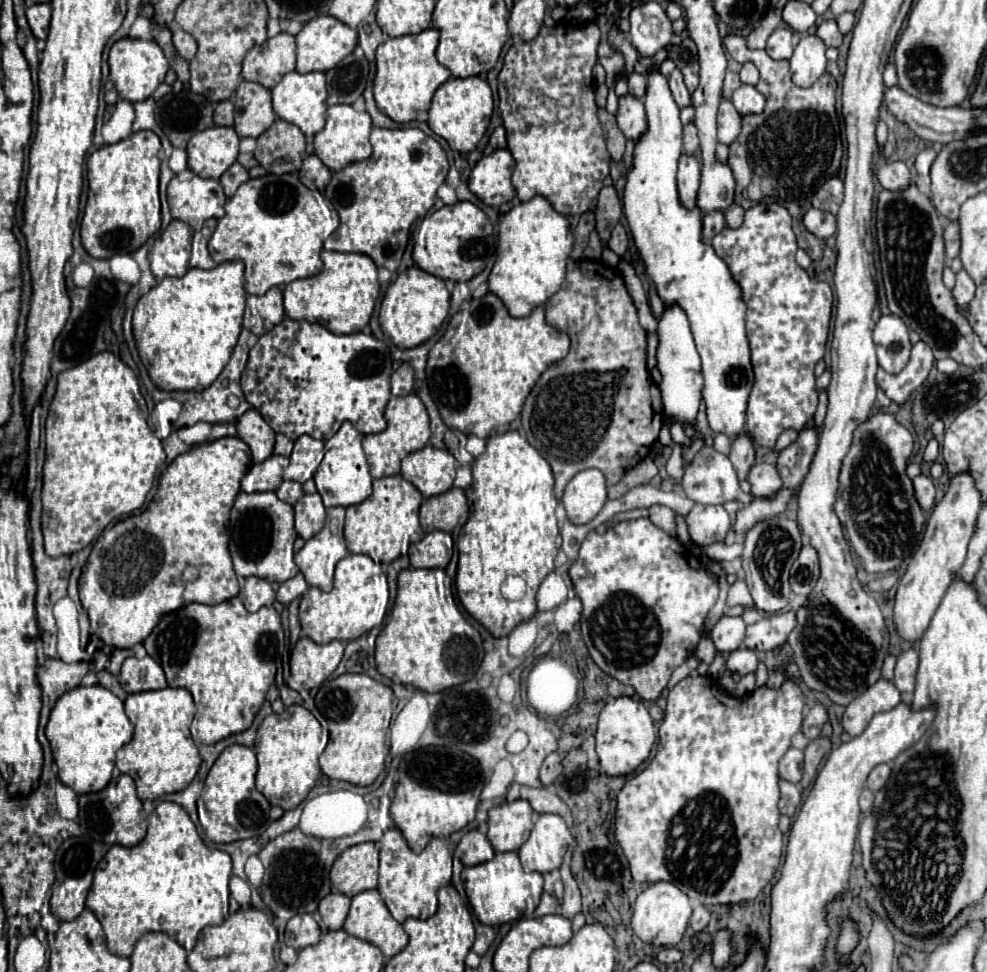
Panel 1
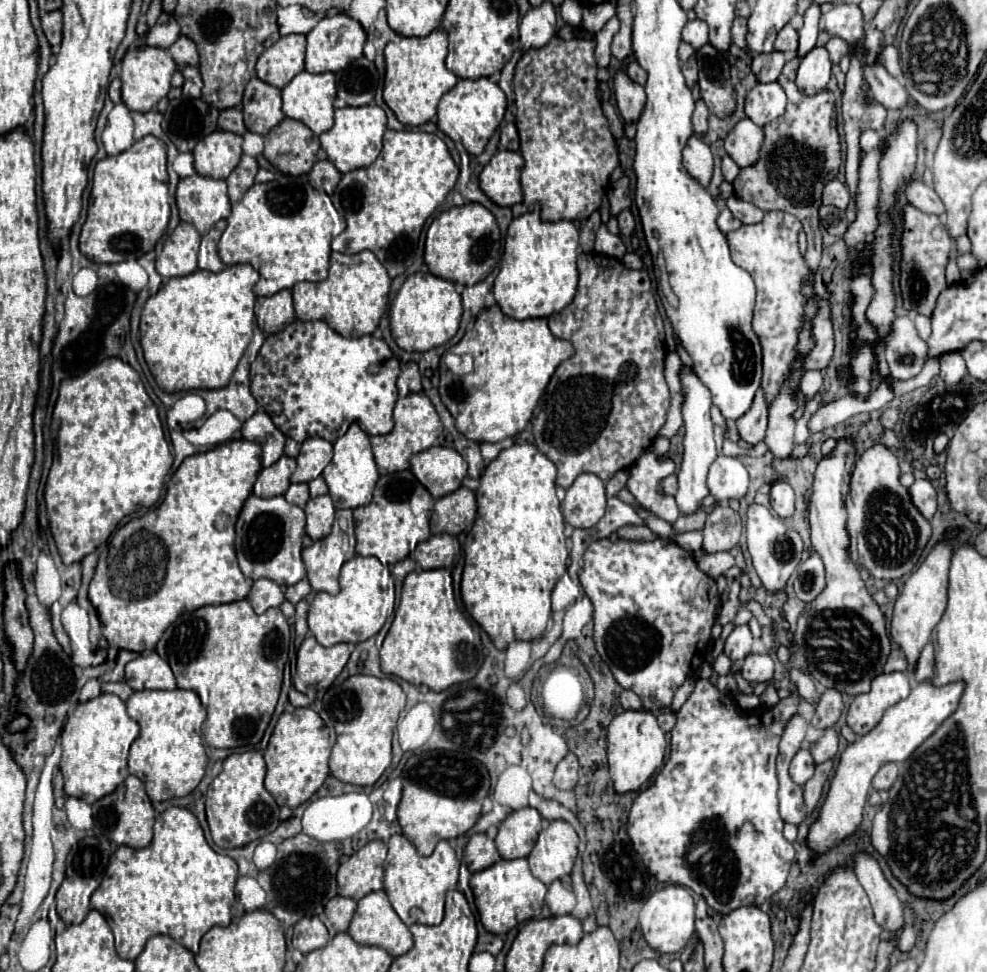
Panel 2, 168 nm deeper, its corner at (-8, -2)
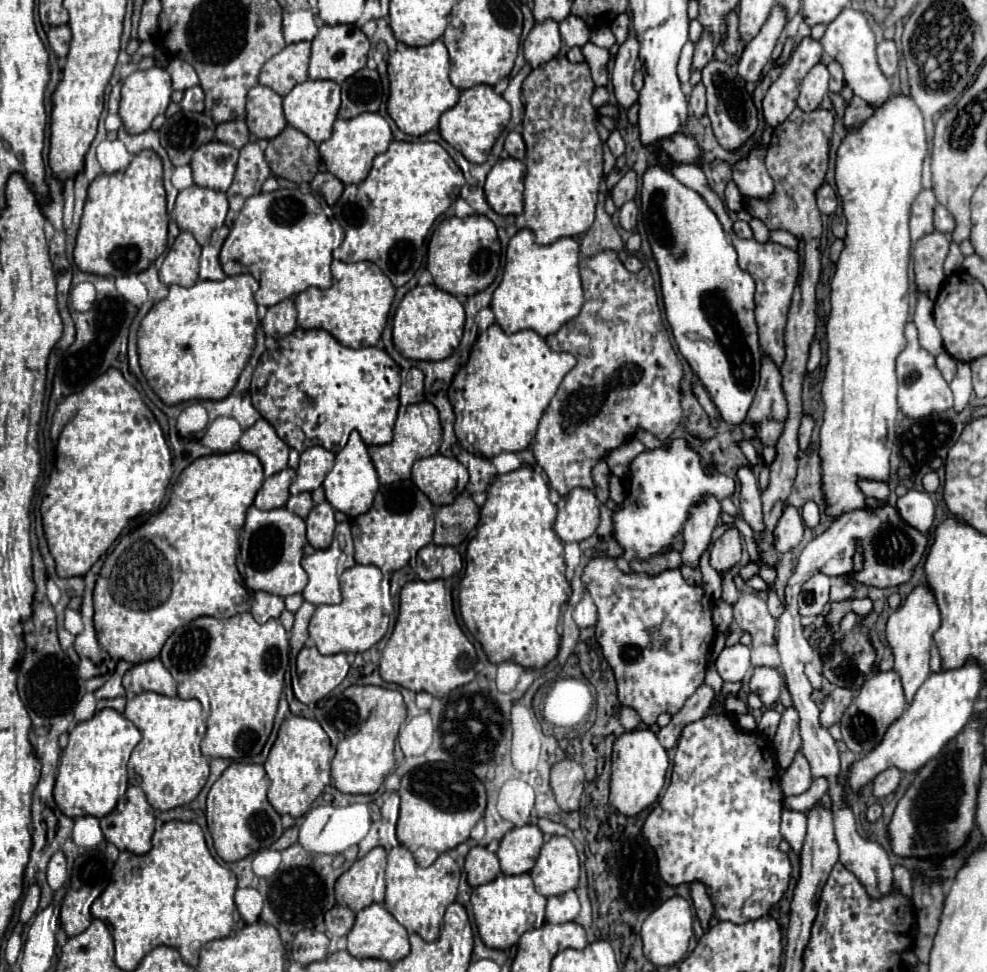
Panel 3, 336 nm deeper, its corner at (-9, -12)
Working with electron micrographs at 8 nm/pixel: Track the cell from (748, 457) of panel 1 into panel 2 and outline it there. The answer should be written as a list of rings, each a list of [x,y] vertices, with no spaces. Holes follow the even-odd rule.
[[[761,390],[757,392],[757,398],[753,400],[753,406],[747,410],[747,414],[743,414],[737,420],[737,428],[739,428],[741,440],[745,440],[751,446],[755,446],[757,442],[765,440],[765,432],[767,432],[767,406],[765,406]]]

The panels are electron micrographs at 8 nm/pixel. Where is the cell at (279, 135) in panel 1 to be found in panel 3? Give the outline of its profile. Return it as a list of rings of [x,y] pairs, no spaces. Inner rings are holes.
[[[286,126],[276,138],[268,140],[266,162],[276,176],[302,184],[316,176],[320,154],[318,146],[308,136],[292,126]]]

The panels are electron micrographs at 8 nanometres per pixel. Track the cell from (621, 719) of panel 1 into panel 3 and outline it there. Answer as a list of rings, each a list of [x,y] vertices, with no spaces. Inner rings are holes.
[[[630,730],[614,742],[610,804],[624,816],[638,816],[660,796],[668,772],[668,752],[652,730]]]

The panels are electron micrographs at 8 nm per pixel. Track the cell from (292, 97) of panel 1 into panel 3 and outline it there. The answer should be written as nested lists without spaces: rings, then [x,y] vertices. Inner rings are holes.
[[[306,80],[302,84],[296,84],[290,90],[290,94],[284,96],[284,114],[288,124],[304,132],[316,144],[330,138],[338,108],[340,108],[340,86],[332,80]]]

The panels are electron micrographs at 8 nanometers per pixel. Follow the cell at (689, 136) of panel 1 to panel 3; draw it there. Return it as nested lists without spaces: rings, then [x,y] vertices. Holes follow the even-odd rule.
[[[698,82],[692,88],[692,94],[688,98],[688,106],[690,106],[690,112],[696,116],[702,116],[706,112],[706,88],[702,82]]]

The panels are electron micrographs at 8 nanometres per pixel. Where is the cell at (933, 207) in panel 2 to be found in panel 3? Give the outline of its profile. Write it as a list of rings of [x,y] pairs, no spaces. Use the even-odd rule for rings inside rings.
[[[938,206],[936,214],[934,214],[934,226],[938,232],[950,234],[956,228],[956,222],[954,222],[954,216],[944,206]]]

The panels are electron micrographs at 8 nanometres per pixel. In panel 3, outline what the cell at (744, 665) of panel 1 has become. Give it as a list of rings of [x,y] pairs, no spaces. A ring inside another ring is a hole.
[[[754,668],[748,686],[754,694],[760,696],[762,704],[766,708],[770,708],[778,702],[780,688],[782,688],[782,678],[780,678],[776,668]]]

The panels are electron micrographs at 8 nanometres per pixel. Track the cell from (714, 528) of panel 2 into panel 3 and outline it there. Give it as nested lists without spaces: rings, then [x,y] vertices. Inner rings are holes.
[[[732,528],[720,540],[714,542],[710,550],[710,566],[718,574],[726,574],[738,562],[740,562],[740,532]]]

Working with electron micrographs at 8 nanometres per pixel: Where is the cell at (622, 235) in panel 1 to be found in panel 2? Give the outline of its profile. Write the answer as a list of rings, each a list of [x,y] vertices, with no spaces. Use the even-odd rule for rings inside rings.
[[[623,210],[617,216],[617,220],[619,220],[619,232],[621,232],[621,236],[631,236],[633,228],[635,228],[635,218],[633,218],[631,210]]]

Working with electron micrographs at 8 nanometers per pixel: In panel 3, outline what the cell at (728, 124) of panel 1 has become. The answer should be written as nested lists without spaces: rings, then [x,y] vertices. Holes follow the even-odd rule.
[[[764,134],[762,144],[752,148],[748,158],[740,160],[734,166],[734,184],[738,186],[742,196],[768,200],[774,194],[774,182],[768,176],[766,166],[762,162],[762,148],[766,148],[768,142],[770,142],[770,136]]]

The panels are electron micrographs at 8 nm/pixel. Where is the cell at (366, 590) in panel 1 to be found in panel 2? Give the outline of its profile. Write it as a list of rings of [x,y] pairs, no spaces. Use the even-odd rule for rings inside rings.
[[[355,556],[345,562],[339,576],[341,592],[331,596],[317,592],[309,606],[309,630],[321,646],[335,646],[339,642],[363,642],[375,636],[395,611],[395,582],[388,566],[369,556]]]

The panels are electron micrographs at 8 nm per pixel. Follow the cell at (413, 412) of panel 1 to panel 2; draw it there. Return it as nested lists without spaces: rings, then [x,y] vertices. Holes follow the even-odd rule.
[[[409,394],[405,398],[399,398],[393,410],[395,428],[385,436],[371,436],[373,456],[379,468],[379,474],[393,474],[403,472],[409,468],[411,456],[415,456],[421,450],[427,450],[435,444],[441,428],[441,420],[431,404],[431,400],[425,394]]]

